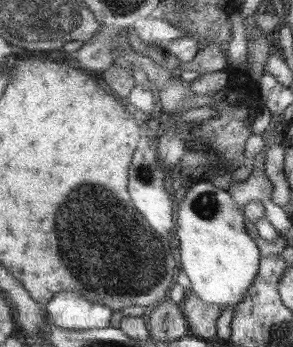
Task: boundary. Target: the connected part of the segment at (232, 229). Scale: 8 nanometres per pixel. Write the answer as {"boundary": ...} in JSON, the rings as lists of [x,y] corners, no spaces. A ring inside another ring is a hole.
{"boundary":[[[210,180],[199,181],[182,192],[178,206],[178,240],[180,240],[180,266],[191,282],[191,292],[196,292],[198,298],[220,306],[222,311],[228,306],[239,306],[249,292],[256,274],[259,272],[260,250],[256,241],[248,235],[244,225],[243,212],[237,201],[227,190],[216,187]]]}

